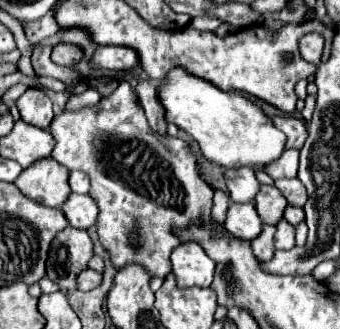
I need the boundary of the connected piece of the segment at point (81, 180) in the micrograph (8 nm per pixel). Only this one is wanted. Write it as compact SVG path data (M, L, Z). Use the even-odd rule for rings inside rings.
M71 172L69 186L71 186L71 192L75 192L75 194L87 194L89 192L89 178L83 172Z

